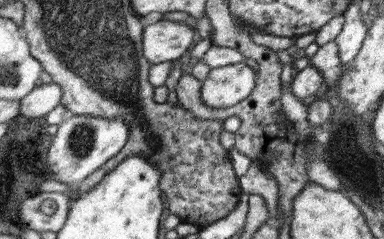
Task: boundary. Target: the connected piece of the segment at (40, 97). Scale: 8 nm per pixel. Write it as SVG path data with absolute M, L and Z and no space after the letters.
M42 83L33 87L23 99L20 99L17 112L26 118L37 118L47 114L60 104L62 90L55 83Z

